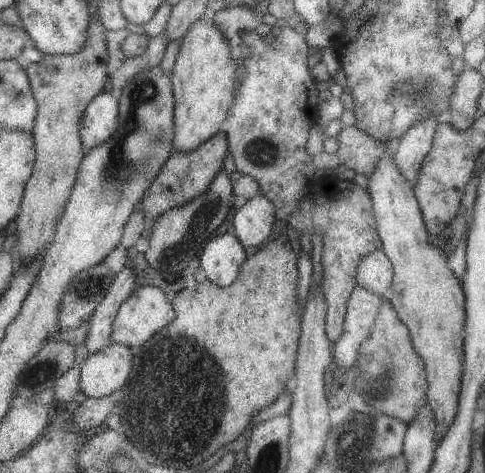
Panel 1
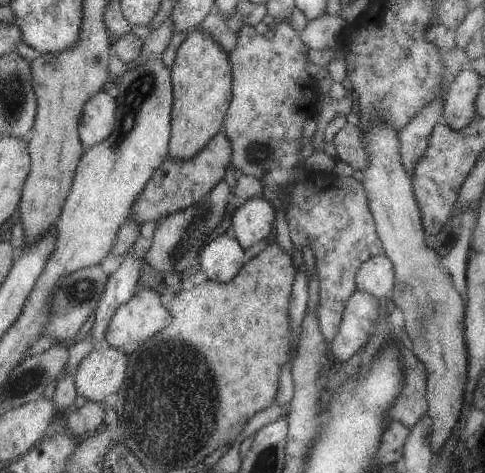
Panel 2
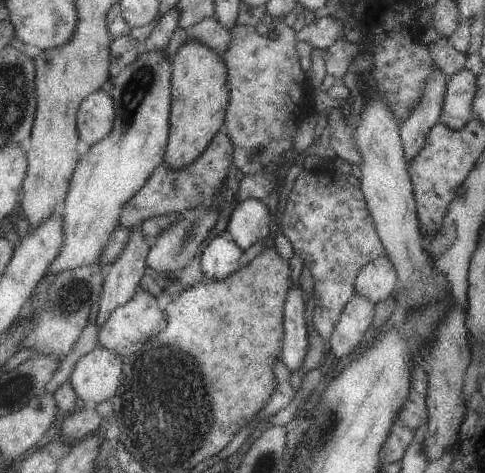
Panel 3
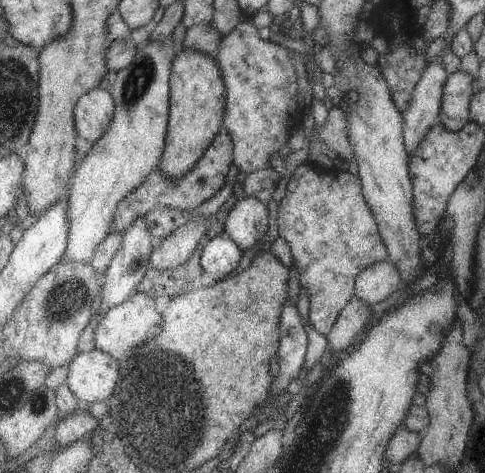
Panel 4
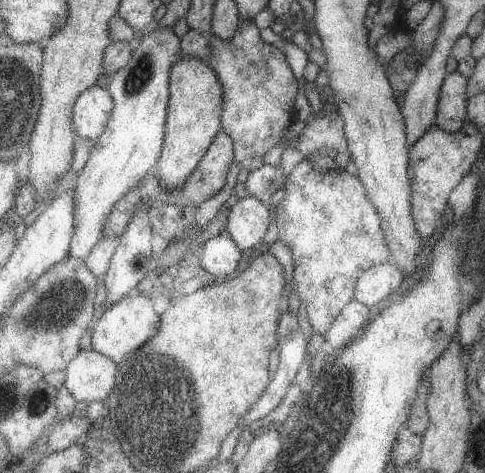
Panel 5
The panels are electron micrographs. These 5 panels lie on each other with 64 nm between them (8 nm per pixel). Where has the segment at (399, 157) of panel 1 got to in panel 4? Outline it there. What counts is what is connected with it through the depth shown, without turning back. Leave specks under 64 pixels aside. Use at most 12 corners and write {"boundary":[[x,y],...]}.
{"boundary":[[429,62],[403,116],[411,156],[435,126],[447,72]]}

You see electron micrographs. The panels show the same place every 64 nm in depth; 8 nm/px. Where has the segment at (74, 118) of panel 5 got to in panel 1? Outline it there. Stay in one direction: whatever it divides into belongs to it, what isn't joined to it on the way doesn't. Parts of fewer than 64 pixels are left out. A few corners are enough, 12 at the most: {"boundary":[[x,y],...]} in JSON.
{"boundary":[[99,92],[85,108],[83,152],[105,144],[119,128],[119,102]]}

